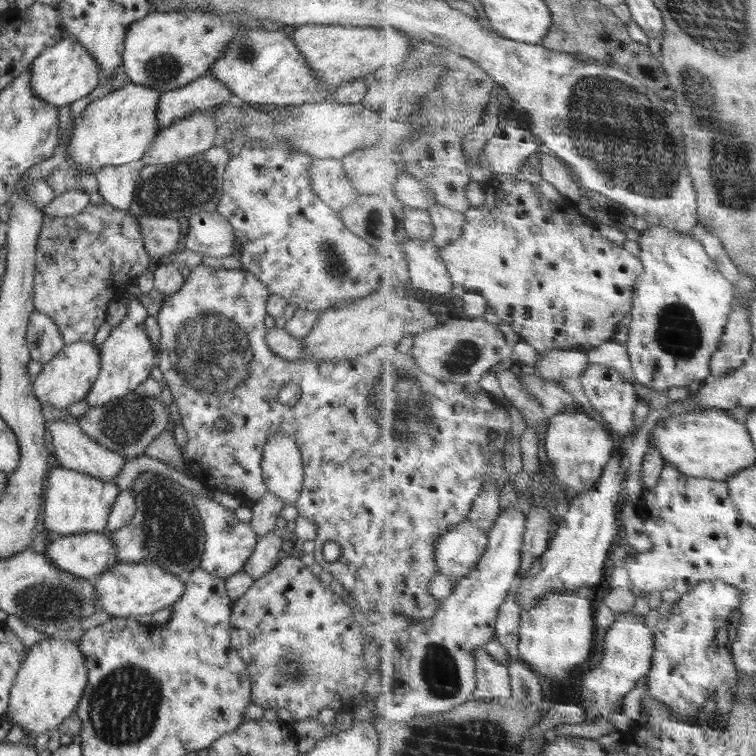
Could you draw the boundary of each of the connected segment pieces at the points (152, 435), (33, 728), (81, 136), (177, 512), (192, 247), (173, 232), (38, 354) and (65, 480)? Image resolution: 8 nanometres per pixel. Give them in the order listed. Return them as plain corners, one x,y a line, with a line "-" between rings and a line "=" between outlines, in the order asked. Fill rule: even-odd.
134,391
102,406
90,406
84,415
77,418
77,423
84,434
100,446
118,452
126,459
139,457
162,432
172,432
178,426
160,397
144,397
=
42,637
31,646
17,672
16,680
10,688
10,700
4,718
12,725
22,726
27,734
50,735
75,712
86,684
88,669
78,642
69,638
=
126,82
123,87
90,102
80,118
74,120
66,152
88,172
140,160
160,132
156,122
156,104
160,94
159,90
=
156,472
140,474
130,488
137,494
132,521
108,533
116,545
117,560
154,563
186,581
194,569
200,568
205,546
204,524
194,494
=
218,212
192,214
185,238
186,250
203,258
231,256
237,240
231,224
=
149,214
135,215
135,218
142,230
144,251
154,263
161,257
176,252
180,236
182,236
178,220
151,217
=
38,311
32,312
28,320
26,341
31,360
42,364
52,360
65,345
56,324
46,314
=
54,466
47,474
48,489
44,497
44,527
52,536
86,532
105,532
118,493
114,481
96,479
72,469

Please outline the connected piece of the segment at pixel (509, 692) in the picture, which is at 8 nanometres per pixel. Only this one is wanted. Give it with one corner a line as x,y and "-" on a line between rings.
487,645
476,651
479,677
478,700
507,699
513,696
511,667
498,661

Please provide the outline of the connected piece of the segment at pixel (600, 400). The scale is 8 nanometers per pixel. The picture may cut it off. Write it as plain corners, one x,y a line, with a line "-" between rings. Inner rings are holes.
594,364
584,372
581,382
593,407
601,412
601,416
606,420
608,426
626,436
631,432
635,434
638,430
636,409
638,409
641,399
637,389
621,375
609,370
608,366

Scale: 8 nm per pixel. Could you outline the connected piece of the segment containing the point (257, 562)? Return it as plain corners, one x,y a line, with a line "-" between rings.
274,531
258,537
254,552
246,560
242,571
250,573
254,580
264,576
268,570
272,570
282,559
282,542
284,542
284,538
276,535

